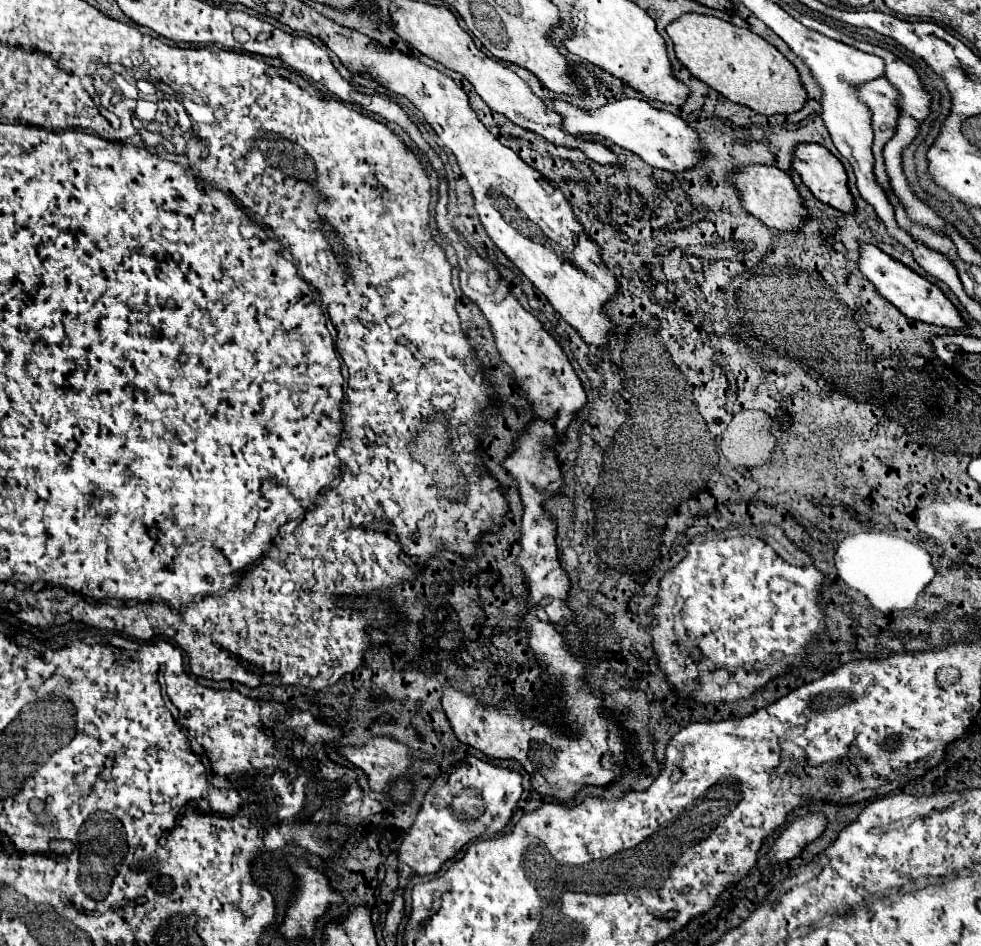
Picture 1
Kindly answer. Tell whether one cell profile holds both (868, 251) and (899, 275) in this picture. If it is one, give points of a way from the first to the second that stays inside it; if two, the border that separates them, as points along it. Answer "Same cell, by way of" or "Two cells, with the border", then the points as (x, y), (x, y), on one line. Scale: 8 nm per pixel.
Same cell, by way of (884, 263)

